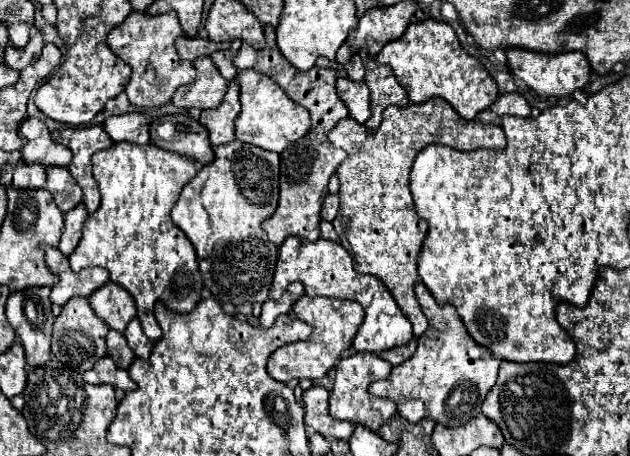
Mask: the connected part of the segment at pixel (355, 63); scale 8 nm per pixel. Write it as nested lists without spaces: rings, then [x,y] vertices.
[[[357,54],[351,56],[351,60],[347,64],[339,64],[335,60],[331,62],[331,60],[319,58],[315,66],[319,66],[319,68],[331,68],[331,70],[343,70],[347,74],[347,78],[353,80],[353,82],[361,82],[365,78],[365,66],[363,66],[363,62],[361,62],[361,58]]]

